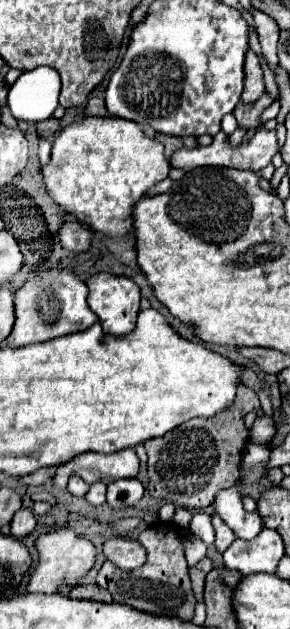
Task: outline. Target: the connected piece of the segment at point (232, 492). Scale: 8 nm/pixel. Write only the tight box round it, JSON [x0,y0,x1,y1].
[212,486,262,540]

